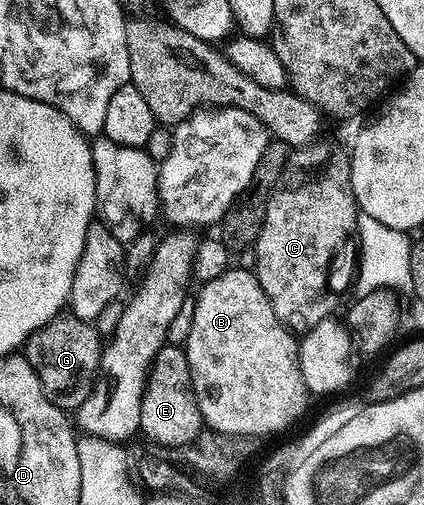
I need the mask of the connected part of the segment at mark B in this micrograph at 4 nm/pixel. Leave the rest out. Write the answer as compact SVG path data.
M230 268L223 276L204 283L200 289L195 294L194 320L183 349L191 368L193 391L204 425L217 430L213 432L221 436L262 436L287 429L311 401L301 371L298 339L275 316L253 270Z

